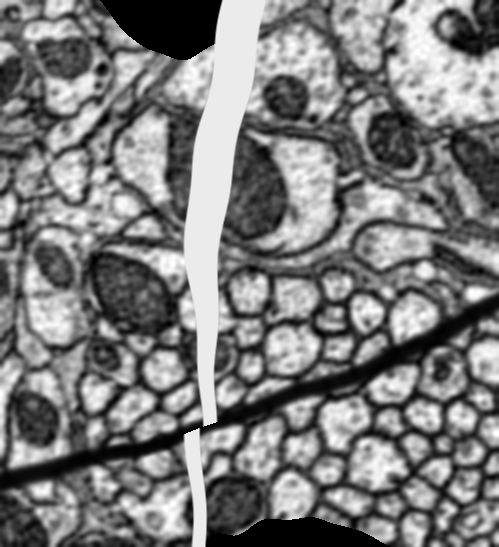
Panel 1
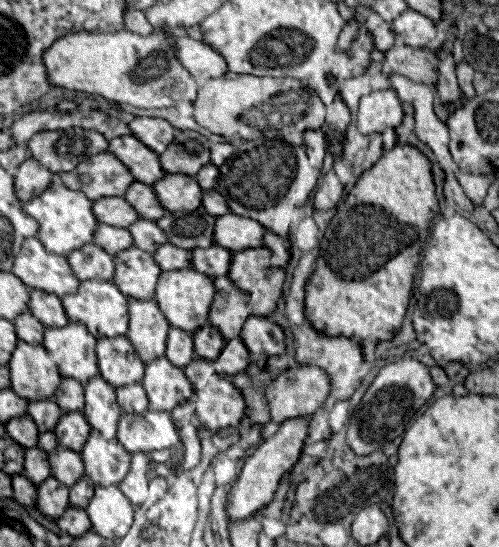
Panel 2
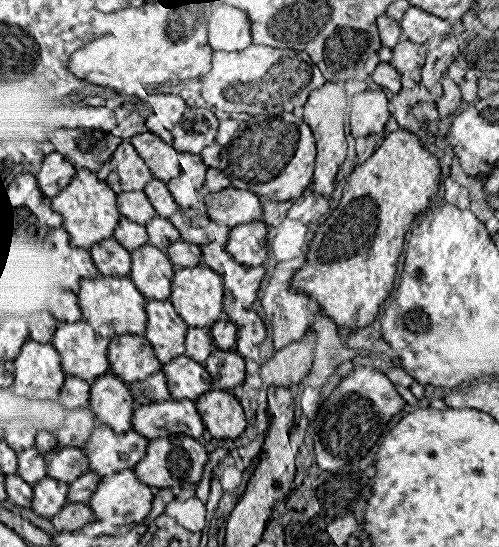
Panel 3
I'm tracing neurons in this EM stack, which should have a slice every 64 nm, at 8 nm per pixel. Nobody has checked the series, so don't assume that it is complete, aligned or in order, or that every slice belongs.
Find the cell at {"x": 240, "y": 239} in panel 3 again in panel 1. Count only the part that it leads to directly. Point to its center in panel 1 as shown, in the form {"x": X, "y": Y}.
{"x": 249, "y": 292}

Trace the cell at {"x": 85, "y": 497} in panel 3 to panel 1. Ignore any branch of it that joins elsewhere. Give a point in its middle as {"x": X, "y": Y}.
{"x": 482, "y": 397}

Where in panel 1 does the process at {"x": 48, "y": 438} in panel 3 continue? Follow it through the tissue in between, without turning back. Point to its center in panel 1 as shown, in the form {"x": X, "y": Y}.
{"x": 443, "y": 444}

